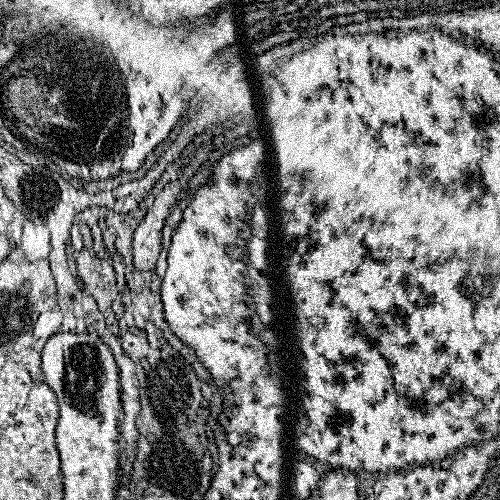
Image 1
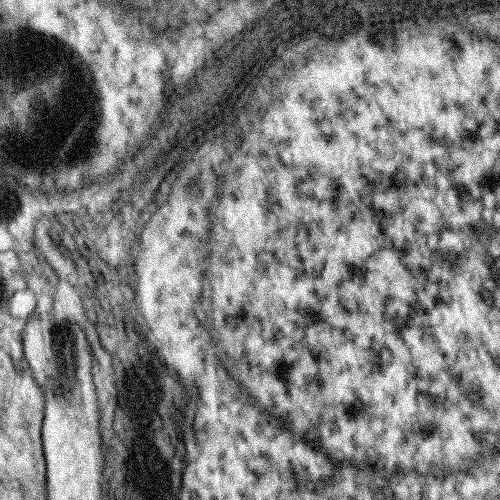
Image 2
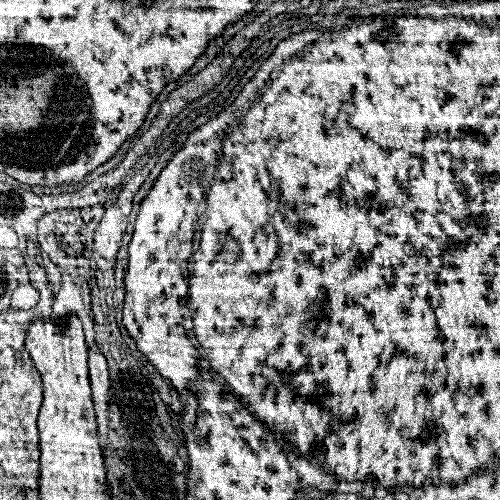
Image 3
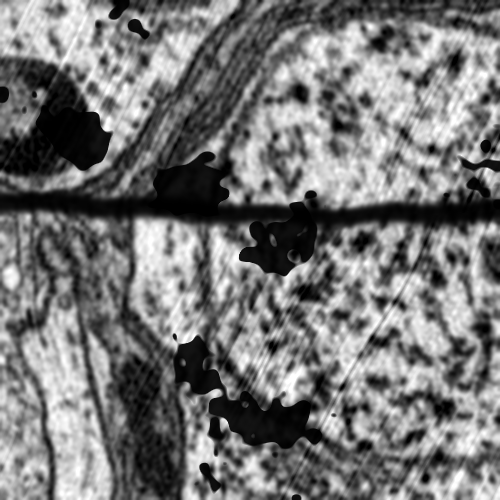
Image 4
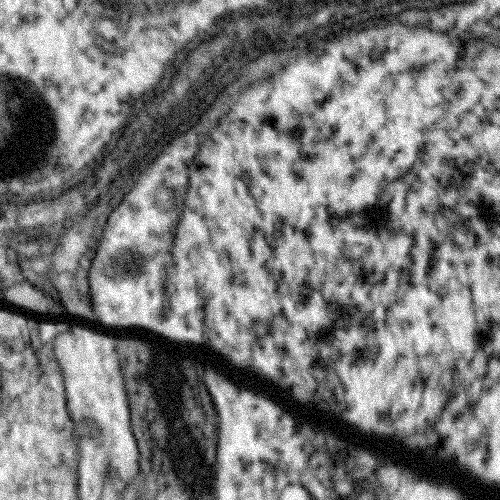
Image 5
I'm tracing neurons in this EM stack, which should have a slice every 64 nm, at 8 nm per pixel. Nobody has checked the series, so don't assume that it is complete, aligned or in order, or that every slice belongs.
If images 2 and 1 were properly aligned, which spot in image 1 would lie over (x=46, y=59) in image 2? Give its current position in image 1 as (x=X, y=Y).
(x=81, y=55)

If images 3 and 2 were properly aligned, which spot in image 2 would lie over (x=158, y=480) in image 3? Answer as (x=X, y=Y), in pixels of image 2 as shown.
(x=156, y=480)

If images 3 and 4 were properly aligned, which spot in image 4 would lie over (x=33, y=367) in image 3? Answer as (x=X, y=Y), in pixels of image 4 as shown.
(x=26, y=370)

